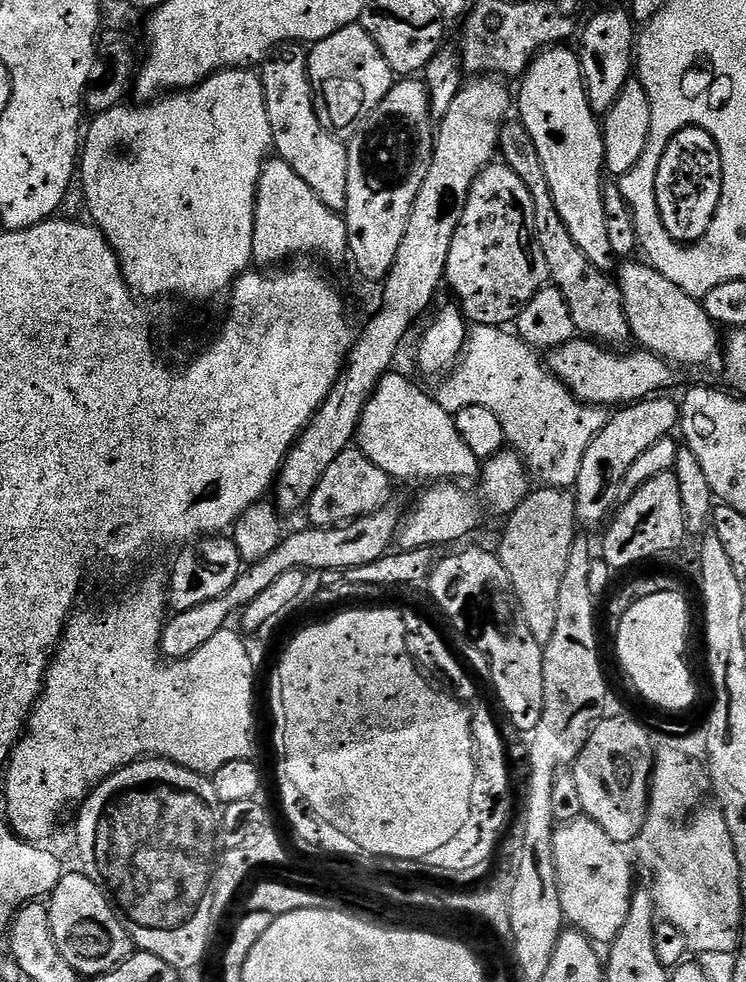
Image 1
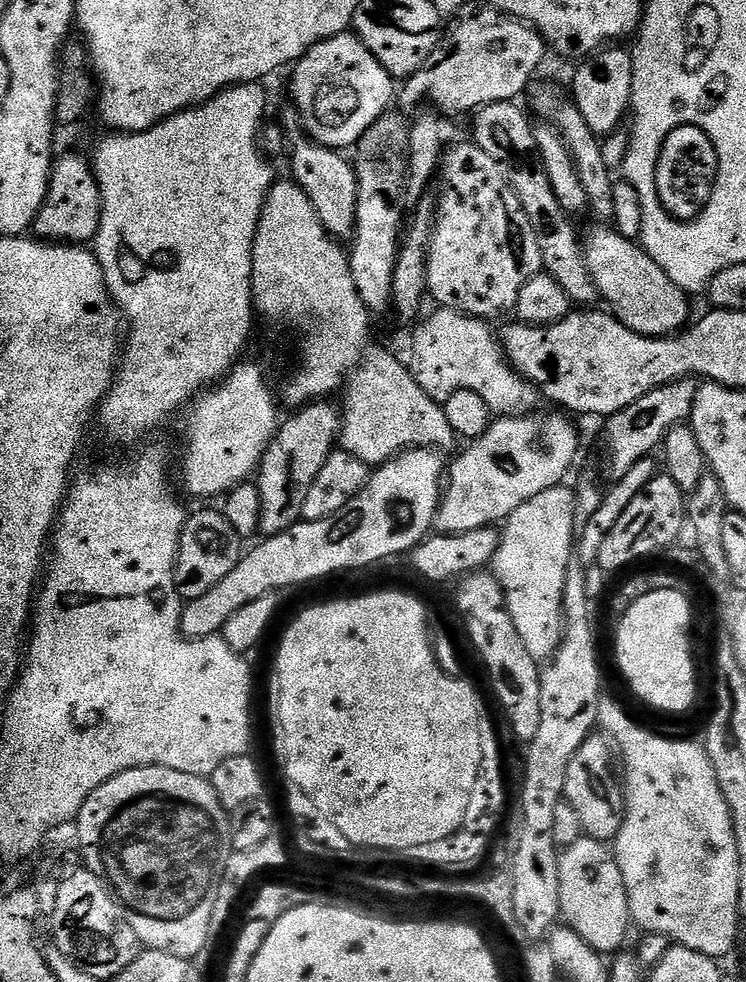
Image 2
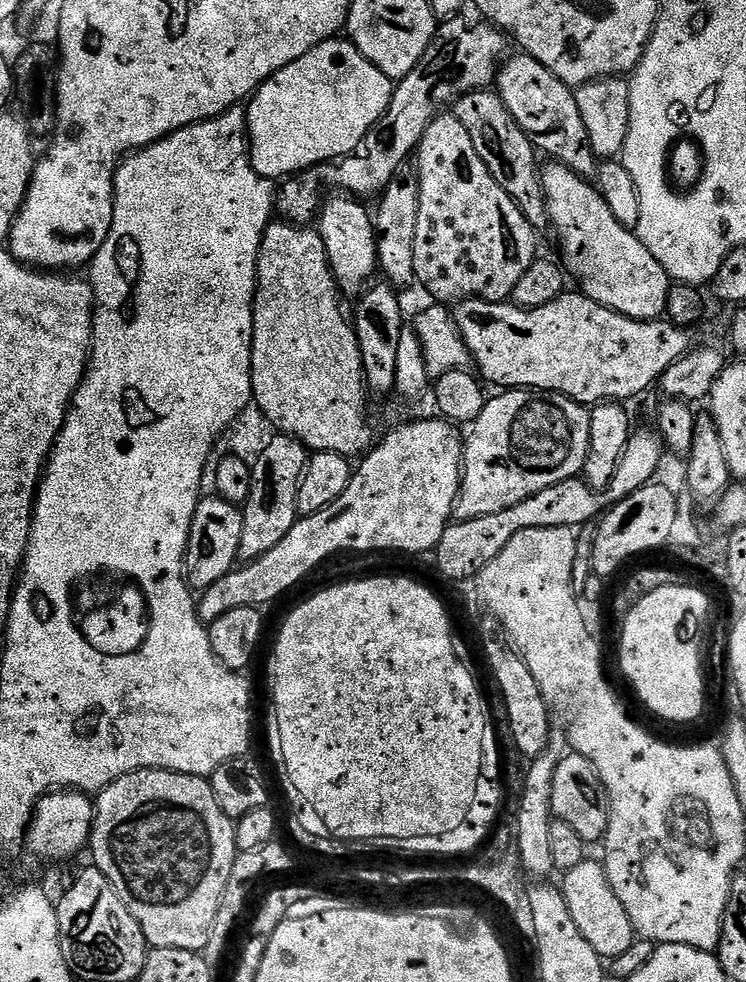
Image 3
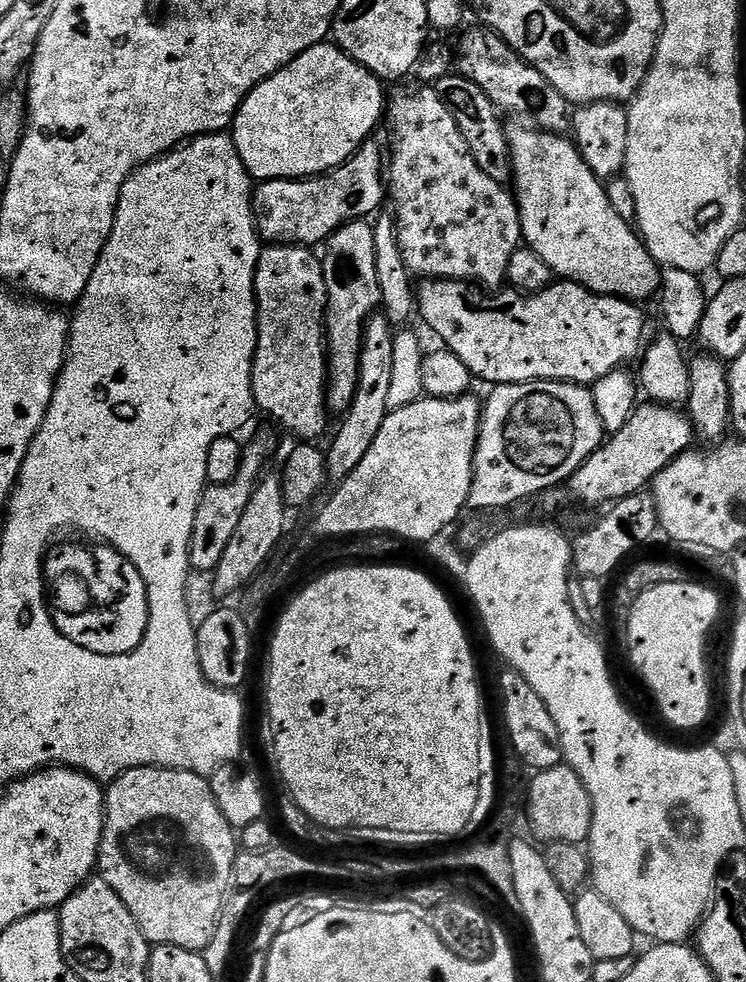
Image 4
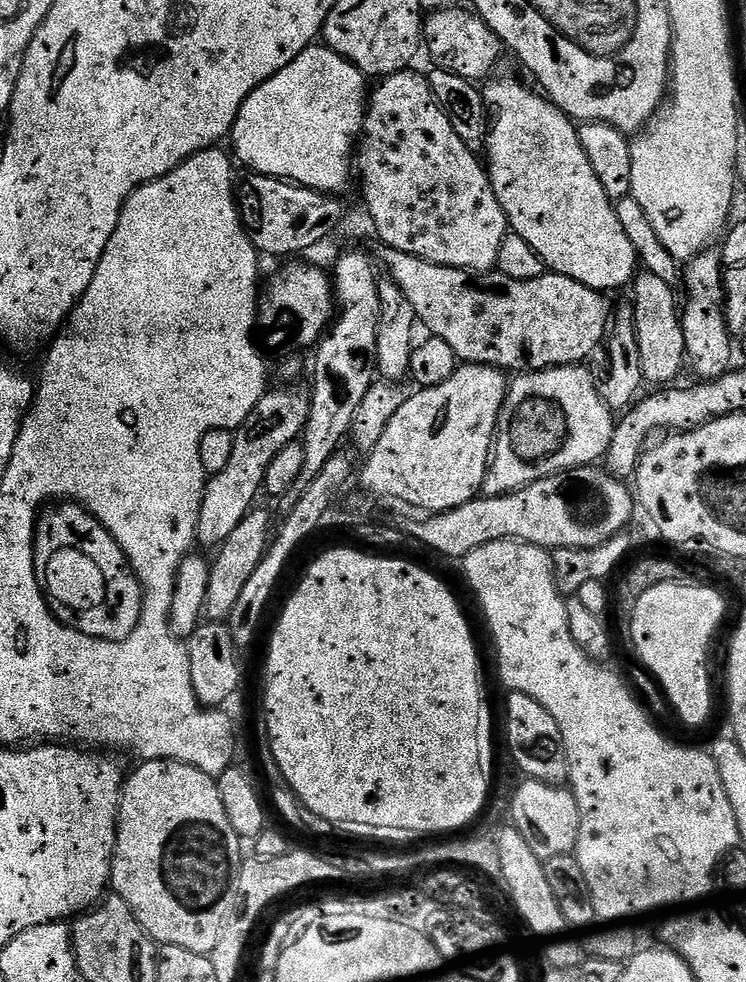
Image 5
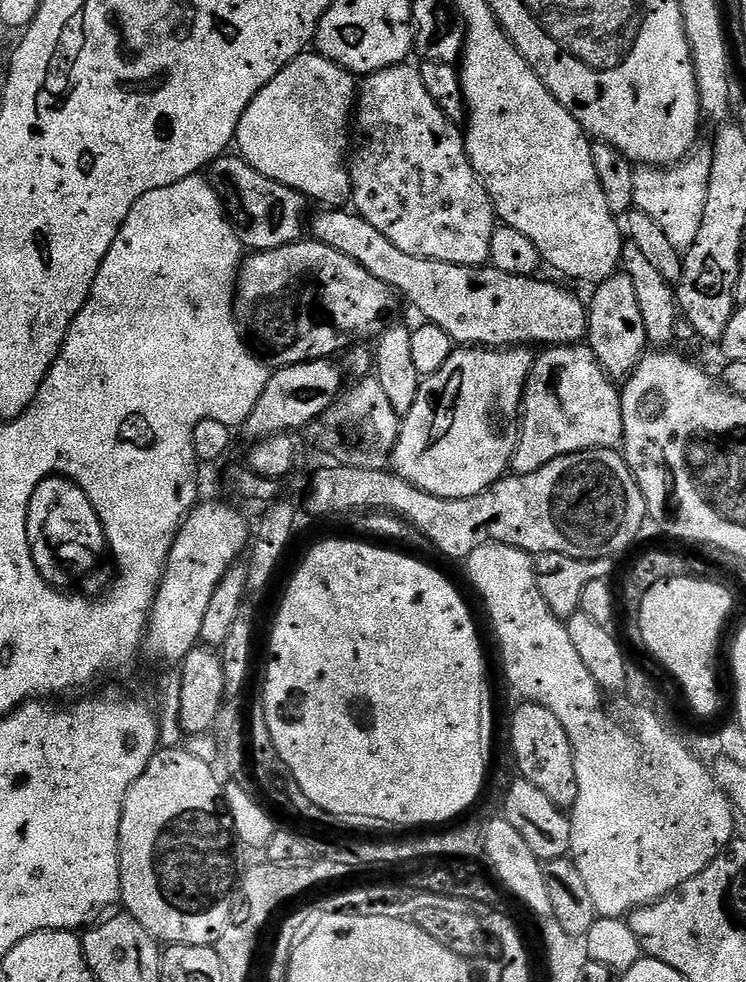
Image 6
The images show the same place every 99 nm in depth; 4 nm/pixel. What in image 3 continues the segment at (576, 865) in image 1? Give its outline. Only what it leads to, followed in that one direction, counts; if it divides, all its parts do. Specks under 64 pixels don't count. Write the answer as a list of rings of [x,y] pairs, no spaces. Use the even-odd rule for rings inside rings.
[[[586,858],[574,866],[574,870],[563,873],[562,879],[565,902],[578,932],[605,961],[618,958],[618,954],[623,954],[637,935],[626,910],[622,910],[622,902],[618,902],[618,894],[614,894],[614,886],[610,886],[603,863],[599,859]]]

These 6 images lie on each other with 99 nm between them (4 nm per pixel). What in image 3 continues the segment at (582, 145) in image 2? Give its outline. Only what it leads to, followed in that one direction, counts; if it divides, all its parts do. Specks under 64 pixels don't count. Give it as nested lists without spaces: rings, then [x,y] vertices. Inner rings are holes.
[[[527,54],[519,55],[509,55],[496,73],[494,88],[500,101],[543,155],[545,152],[548,158],[566,166],[574,174],[585,178],[595,177],[598,161],[590,146],[582,113],[578,110],[575,91],[566,82],[550,74],[542,62]]]

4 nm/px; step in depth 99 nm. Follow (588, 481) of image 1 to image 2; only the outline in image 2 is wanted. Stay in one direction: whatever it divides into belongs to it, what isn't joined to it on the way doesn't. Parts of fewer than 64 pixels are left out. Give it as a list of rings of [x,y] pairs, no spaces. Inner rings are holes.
[[[695,379],[675,380],[660,388],[650,390],[638,402],[626,406],[620,412],[607,417],[604,428],[604,444],[608,447],[608,468],[612,471],[611,479],[620,480],[634,462],[653,455],[652,451],[663,445],[666,434],[674,426],[691,421],[694,410],[694,398],[698,387]]]

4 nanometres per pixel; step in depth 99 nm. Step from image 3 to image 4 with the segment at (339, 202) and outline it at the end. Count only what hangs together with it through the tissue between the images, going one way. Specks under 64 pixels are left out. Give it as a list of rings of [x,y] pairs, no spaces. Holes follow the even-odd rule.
[[[362,220],[343,224],[322,245],[322,263],[328,299],[324,315],[328,350],[328,402],[333,413],[347,412],[358,390],[364,327],[368,319],[381,307],[377,259],[374,254],[374,227]]]

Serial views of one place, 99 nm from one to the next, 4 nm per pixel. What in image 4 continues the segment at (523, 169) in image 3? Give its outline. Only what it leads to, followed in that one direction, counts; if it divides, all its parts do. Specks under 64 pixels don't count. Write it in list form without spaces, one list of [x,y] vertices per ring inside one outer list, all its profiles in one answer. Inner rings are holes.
[[[449,74],[435,81],[436,93],[442,102],[454,114],[454,122],[458,122],[458,130],[462,130],[462,138],[466,138],[466,146],[474,154],[474,162],[494,178],[494,182],[507,185],[510,180],[510,153],[508,150],[508,134],[505,121],[494,102],[482,90],[482,86],[475,84],[459,74]]]

